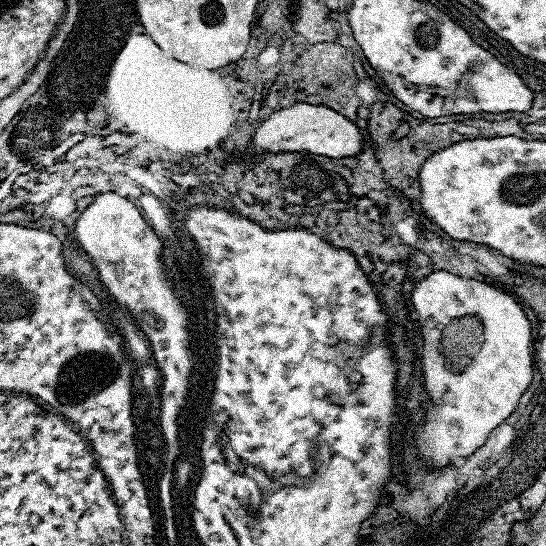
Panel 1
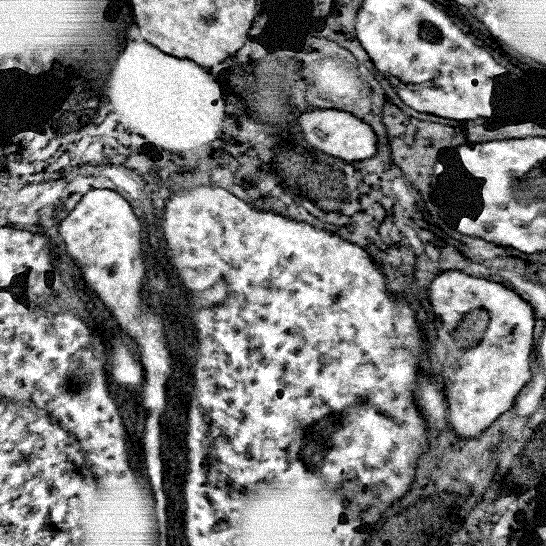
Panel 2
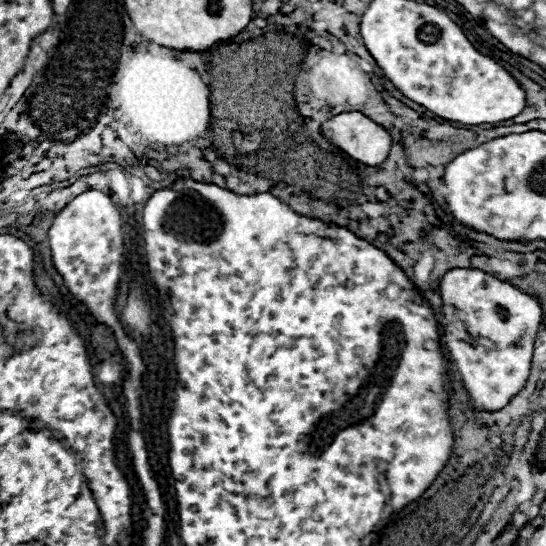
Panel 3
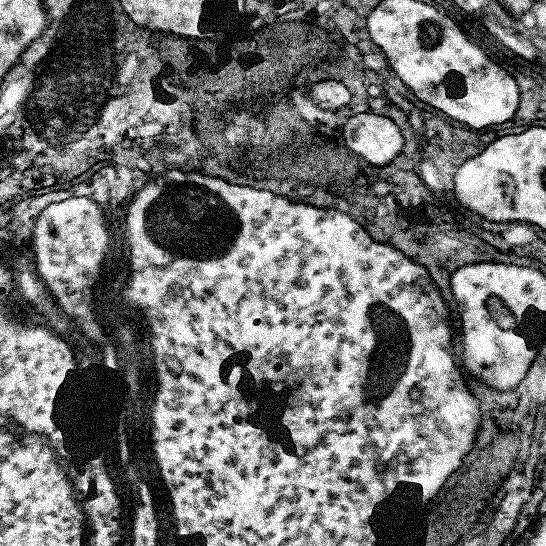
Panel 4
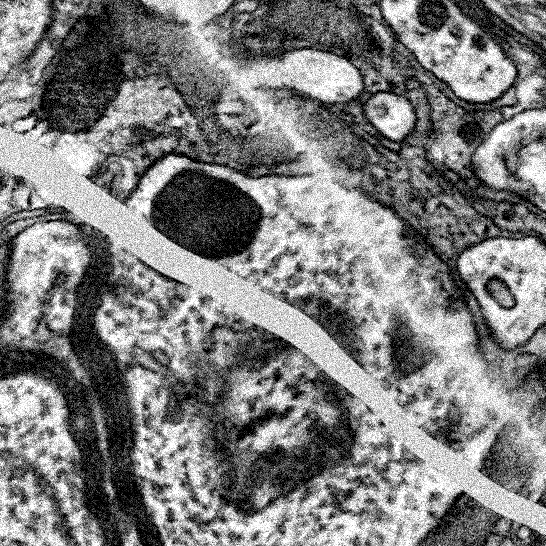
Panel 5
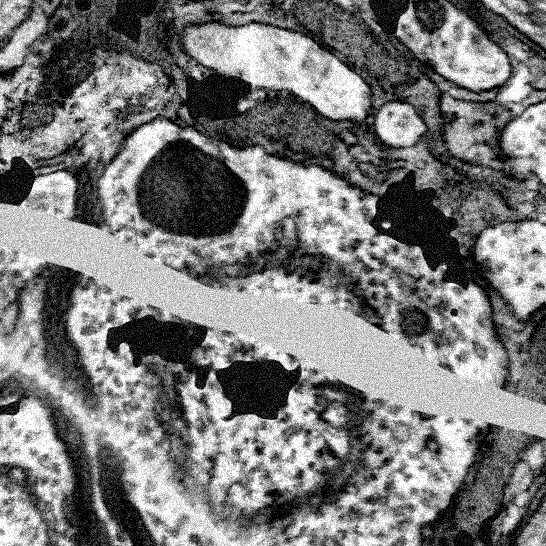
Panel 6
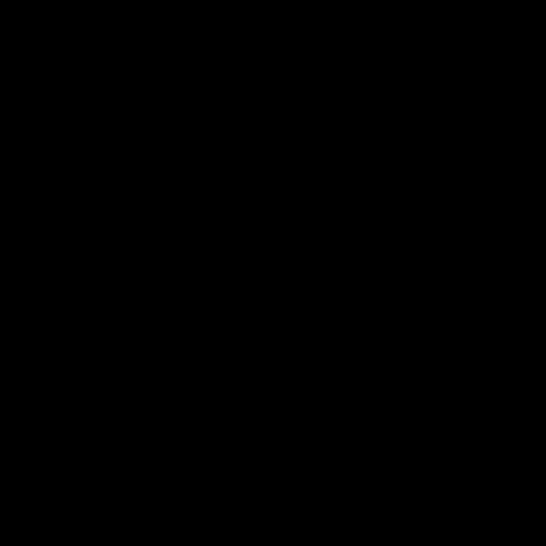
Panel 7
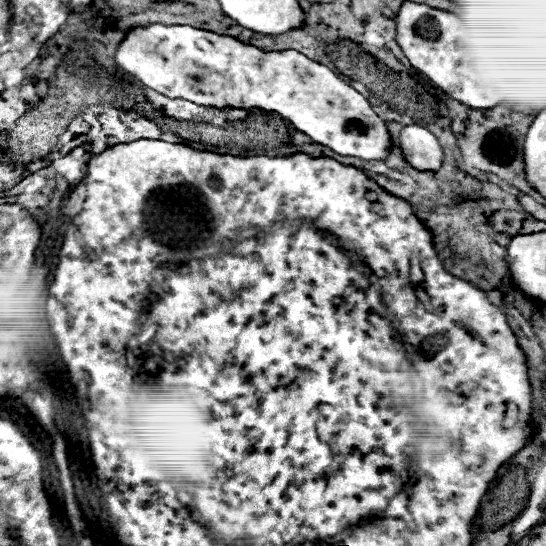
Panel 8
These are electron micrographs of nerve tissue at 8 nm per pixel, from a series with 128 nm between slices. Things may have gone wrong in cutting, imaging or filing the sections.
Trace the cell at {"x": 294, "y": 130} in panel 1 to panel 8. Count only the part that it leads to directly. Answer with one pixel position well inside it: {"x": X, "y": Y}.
{"x": 422, "y": 151}

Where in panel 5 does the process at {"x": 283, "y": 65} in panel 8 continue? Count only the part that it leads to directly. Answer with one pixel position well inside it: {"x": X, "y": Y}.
{"x": 331, "y": 78}

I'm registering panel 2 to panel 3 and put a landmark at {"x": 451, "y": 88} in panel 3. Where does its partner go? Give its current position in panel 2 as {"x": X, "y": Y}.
{"x": 451, "y": 88}

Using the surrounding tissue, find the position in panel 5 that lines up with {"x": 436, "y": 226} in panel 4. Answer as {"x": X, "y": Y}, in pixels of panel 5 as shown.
{"x": 437, "y": 207}

